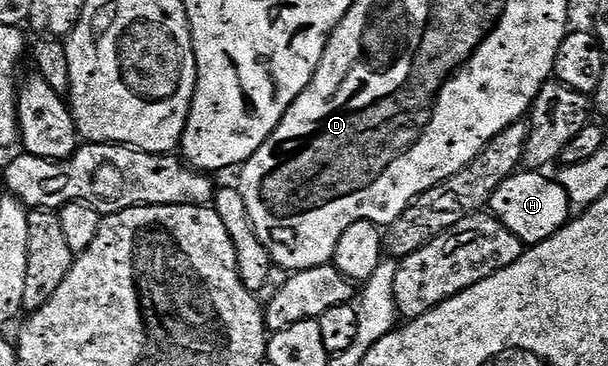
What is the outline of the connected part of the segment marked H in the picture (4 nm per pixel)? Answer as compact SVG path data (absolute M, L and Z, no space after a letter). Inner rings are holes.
M523 169L514 173L508 180L504 180L504 184L500 184L500 188L496 188L494 193L496 199L496 205L492 210L494 217L527 247L556 236L556 232L565 228L572 217L568 192L559 181L553 177L545 178L544 175L542 172Z

